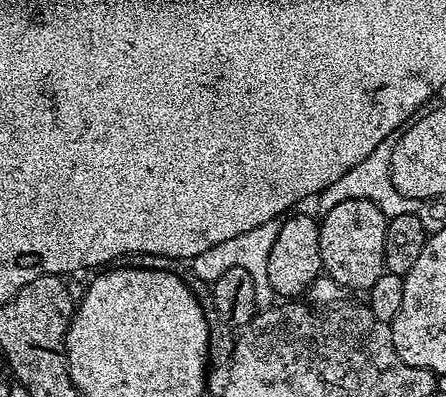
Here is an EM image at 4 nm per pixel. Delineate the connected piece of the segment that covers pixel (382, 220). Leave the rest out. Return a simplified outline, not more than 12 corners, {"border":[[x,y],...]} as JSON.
{"border":[[372,201],[320,219],[322,270],[347,292],[386,271],[388,220]]}

